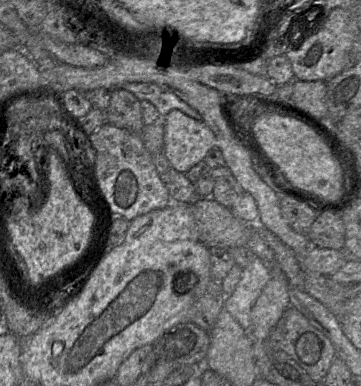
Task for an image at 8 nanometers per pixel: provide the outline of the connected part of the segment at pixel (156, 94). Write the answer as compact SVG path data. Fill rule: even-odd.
M127 83L123 85L123 89L131 92L139 101L152 103L161 116L177 109L195 120L202 120L200 114L178 96L154 83Z

